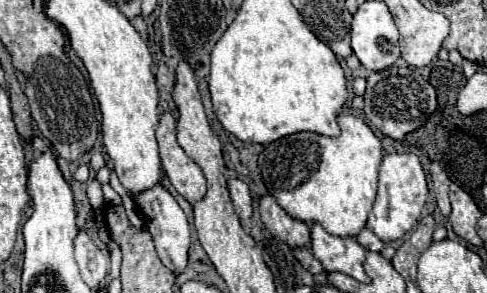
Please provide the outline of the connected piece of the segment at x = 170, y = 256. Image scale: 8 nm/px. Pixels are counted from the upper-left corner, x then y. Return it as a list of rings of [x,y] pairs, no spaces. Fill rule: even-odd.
[[[157,184],[155,188],[139,194],[137,198],[133,198],[135,204],[139,206],[143,218],[145,218],[145,224],[147,224],[147,230],[151,232],[153,240],[155,240],[155,248],[157,248],[157,254],[161,258],[161,262],[175,274],[183,274],[185,268],[187,268],[187,262],[189,262],[189,244],[191,244],[191,232],[189,232],[189,222],[183,214],[183,210],[179,208],[179,204],[175,202],[175,198],[161,186]]]

